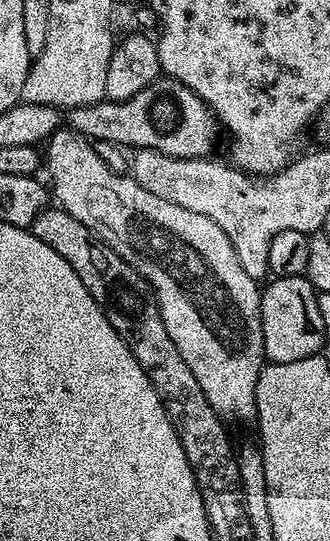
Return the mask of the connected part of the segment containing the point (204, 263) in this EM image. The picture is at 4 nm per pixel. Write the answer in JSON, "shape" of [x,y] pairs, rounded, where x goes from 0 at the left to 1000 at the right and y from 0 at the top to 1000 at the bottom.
{"shape":[[[179,235],[152,251],[133,272],[133,298],[139,311],[145,309],[161,370],[167,364],[176,370],[167,373],[194,390],[206,390],[206,397],[218,397],[218,405],[242,405],[242,412],[255,412],[255,420],[279,425],[288,438],[300,438],[342,468],[364,471],[364,479],[385,482],[455,525],[455,534],[479,555],[479,573],[497,590],[497,606],[509,610],[521,634],[533,634],[533,649],[545,649],[545,664],[558,664],[558,671],[570,671],[582,693],[594,693],[594,708],[606,708],[606,723],[618,723],[618,738],[630,738],[630,745],[642,745],[642,760],[655,760],[655,767],[685,782],[700,782],[697,778],[767,780],[776,771],[770,760],[776,701],[788,701],[788,686],[806,667],[800,612],[794,610],[794,545],[785,521],[770,519],[764,508],[752,508],[752,501],[739,501],[739,494],[727,494],[727,479],[715,479],[715,464],[703,457],[691,434],[679,434],[679,427],[667,427],[667,420],[655,420],[655,412],[642,412],[642,405],[630,405],[630,397],[594,397],[594,390],[570,390],[570,383],[533,383],[533,375],[509,375],[509,368],[485,368],[485,360],[461,360],[461,353],[436,353],[436,346],[424,346],[424,338],[412,338],[403,325],[367,327],[352,320],[288,275],[294,274],[264,255],[209,235]]]}

